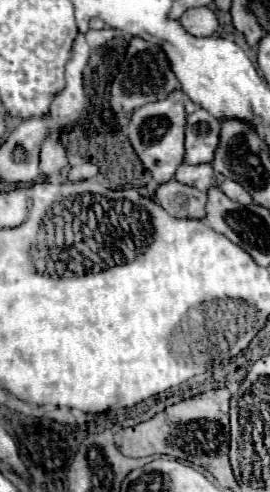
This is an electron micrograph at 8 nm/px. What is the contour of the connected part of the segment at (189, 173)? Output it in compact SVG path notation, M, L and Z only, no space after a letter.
M181 163L179 169L175 171L175 179L183 185L191 185L205 191L209 189L209 185L219 185L221 177L215 173L215 169L209 163L201 163L201 165Z

